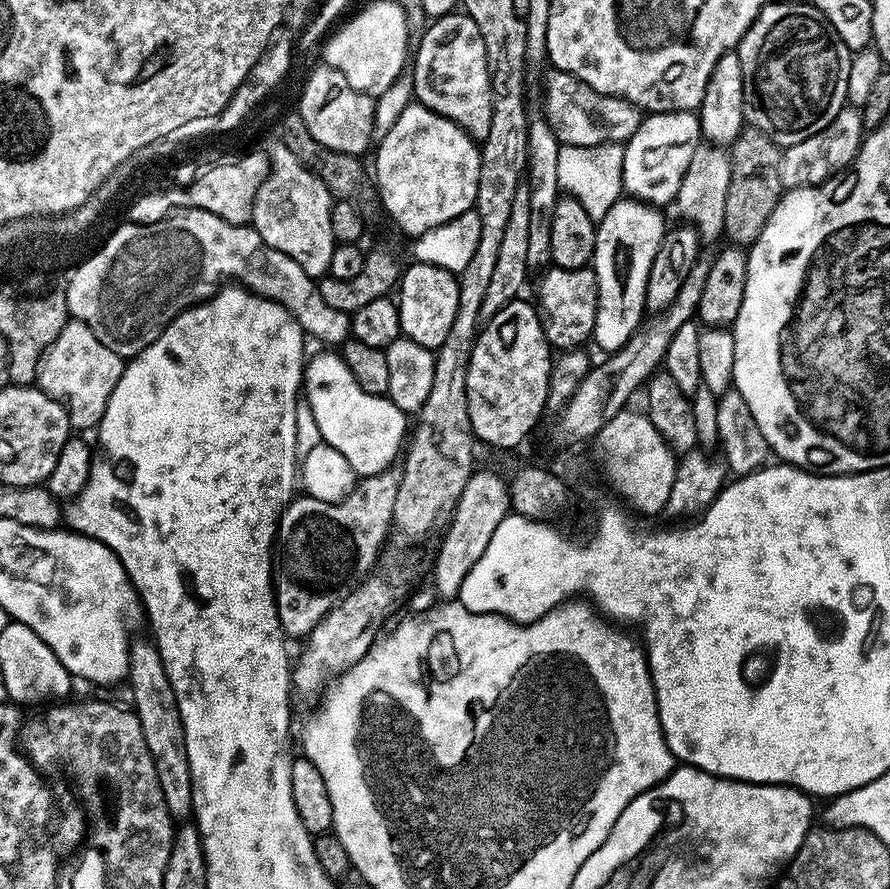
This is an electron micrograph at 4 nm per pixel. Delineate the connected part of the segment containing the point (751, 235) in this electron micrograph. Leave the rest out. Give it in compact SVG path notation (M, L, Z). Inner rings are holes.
M748 126L745 127L743 132L738 134L736 143L731 145L730 155L732 158L732 169L730 170L730 190L726 190L726 218L724 219L724 230L723 235L725 237L729 236L731 243L736 246L751 246L753 242L760 237L762 230L766 226L766 222L770 218L770 214L774 214L774 206L779 202L782 193L785 191L785 186L779 178L779 164L782 149L779 144L775 144L773 140L766 134L762 134L757 128Z

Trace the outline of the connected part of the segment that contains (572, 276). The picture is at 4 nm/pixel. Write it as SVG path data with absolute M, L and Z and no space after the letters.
M552 266L544 274L545 276L540 280L540 289L537 290L534 300L538 305L540 321L549 345L556 350L567 350L587 345L592 340L594 318L598 314L598 278L596 272L590 266L587 268L558 268Z

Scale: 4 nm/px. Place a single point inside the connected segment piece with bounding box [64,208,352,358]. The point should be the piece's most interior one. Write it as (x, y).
(146, 274)

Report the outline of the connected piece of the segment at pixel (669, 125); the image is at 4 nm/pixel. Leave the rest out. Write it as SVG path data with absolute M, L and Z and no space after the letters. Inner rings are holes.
M695 111L653 112L645 115L640 121L638 130L624 144L624 161L622 162L624 192L631 199L642 200L653 206L671 205L678 194L678 186L682 186L686 166L690 166L690 158L694 158L694 150L701 143L700 118Z

